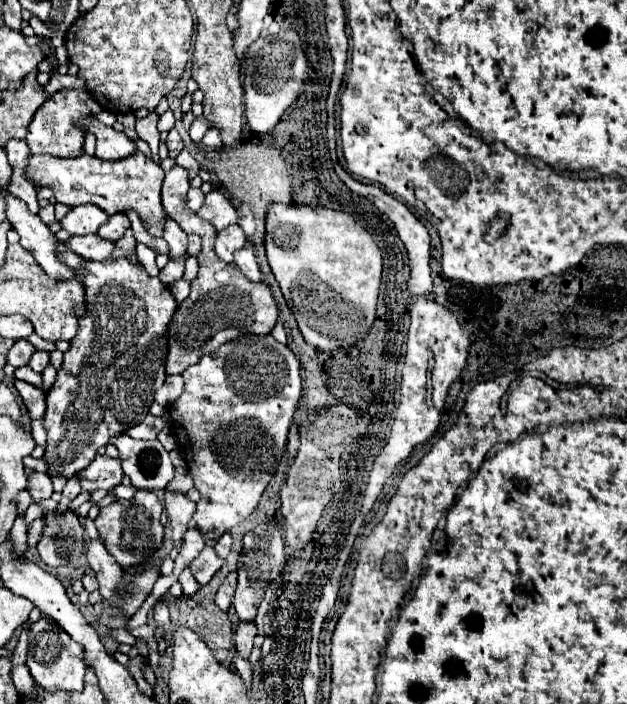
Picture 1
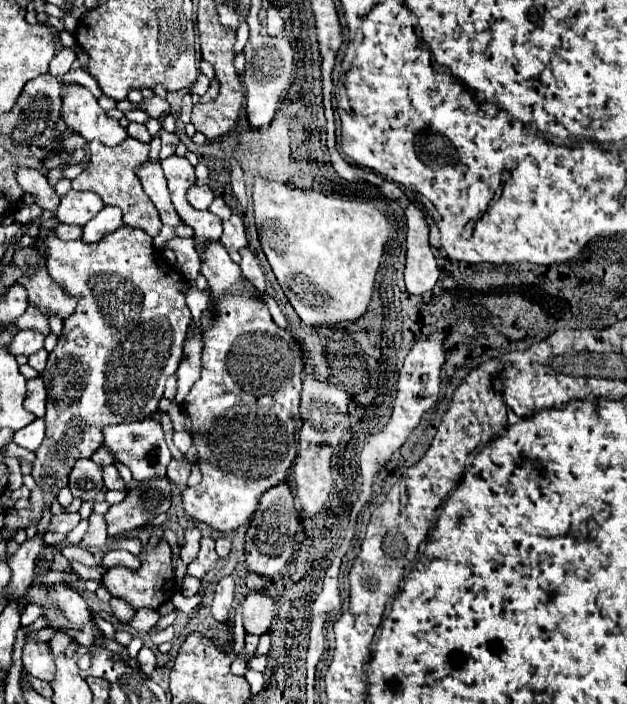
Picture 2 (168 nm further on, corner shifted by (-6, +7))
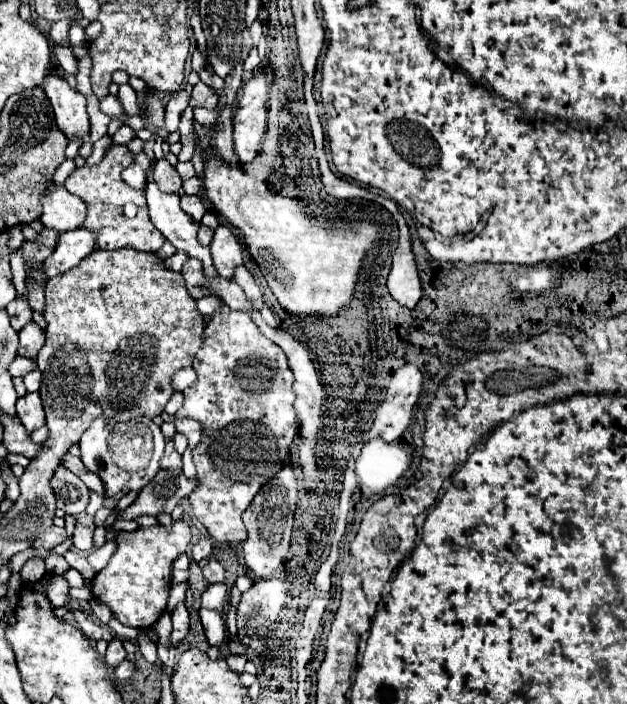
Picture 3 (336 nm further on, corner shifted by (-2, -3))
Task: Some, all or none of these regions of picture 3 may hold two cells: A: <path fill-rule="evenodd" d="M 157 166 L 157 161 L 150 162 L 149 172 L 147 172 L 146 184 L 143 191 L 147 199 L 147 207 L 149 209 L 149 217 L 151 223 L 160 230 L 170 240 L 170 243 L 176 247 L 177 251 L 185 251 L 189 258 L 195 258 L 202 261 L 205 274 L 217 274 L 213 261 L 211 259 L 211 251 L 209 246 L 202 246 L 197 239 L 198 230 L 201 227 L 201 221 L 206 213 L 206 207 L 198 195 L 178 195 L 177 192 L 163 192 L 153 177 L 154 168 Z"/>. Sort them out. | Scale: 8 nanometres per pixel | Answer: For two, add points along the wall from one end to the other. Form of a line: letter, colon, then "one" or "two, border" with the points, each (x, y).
A: two, border (181, 196), (179, 198), (180, 207), (196, 223), (200, 224)

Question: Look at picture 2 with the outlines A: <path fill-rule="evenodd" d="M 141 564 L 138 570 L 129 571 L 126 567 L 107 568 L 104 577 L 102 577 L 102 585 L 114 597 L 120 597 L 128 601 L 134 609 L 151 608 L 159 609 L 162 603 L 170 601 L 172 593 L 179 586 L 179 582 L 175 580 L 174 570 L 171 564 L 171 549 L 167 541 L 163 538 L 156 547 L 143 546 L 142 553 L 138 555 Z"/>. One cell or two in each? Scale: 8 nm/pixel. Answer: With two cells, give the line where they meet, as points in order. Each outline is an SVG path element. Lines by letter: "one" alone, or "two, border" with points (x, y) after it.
A: one

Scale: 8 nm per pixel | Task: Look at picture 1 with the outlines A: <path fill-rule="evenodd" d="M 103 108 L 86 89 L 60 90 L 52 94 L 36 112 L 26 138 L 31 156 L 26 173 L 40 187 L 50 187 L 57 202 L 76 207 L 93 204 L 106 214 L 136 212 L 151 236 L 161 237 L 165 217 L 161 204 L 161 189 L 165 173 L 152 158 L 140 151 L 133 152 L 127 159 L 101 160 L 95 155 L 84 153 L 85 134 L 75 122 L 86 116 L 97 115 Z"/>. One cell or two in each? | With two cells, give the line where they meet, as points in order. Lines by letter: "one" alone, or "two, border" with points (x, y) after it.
A: two, border (83, 153), (76, 157), (64, 157), (47, 153), (31, 155)

